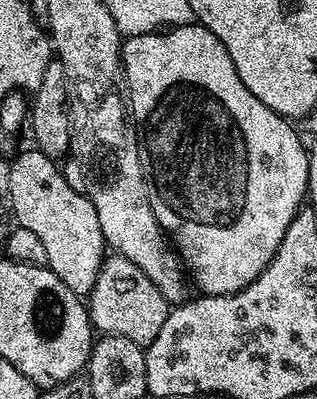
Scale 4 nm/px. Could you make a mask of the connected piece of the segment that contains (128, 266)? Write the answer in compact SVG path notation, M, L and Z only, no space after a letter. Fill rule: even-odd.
M112 254L104 261L98 278L94 282L94 290L86 297L88 319L97 333L106 336L130 338L130 342L147 346L158 338L158 330L162 330L162 322L166 322L170 305L168 299L146 278L146 274L130 258Z

